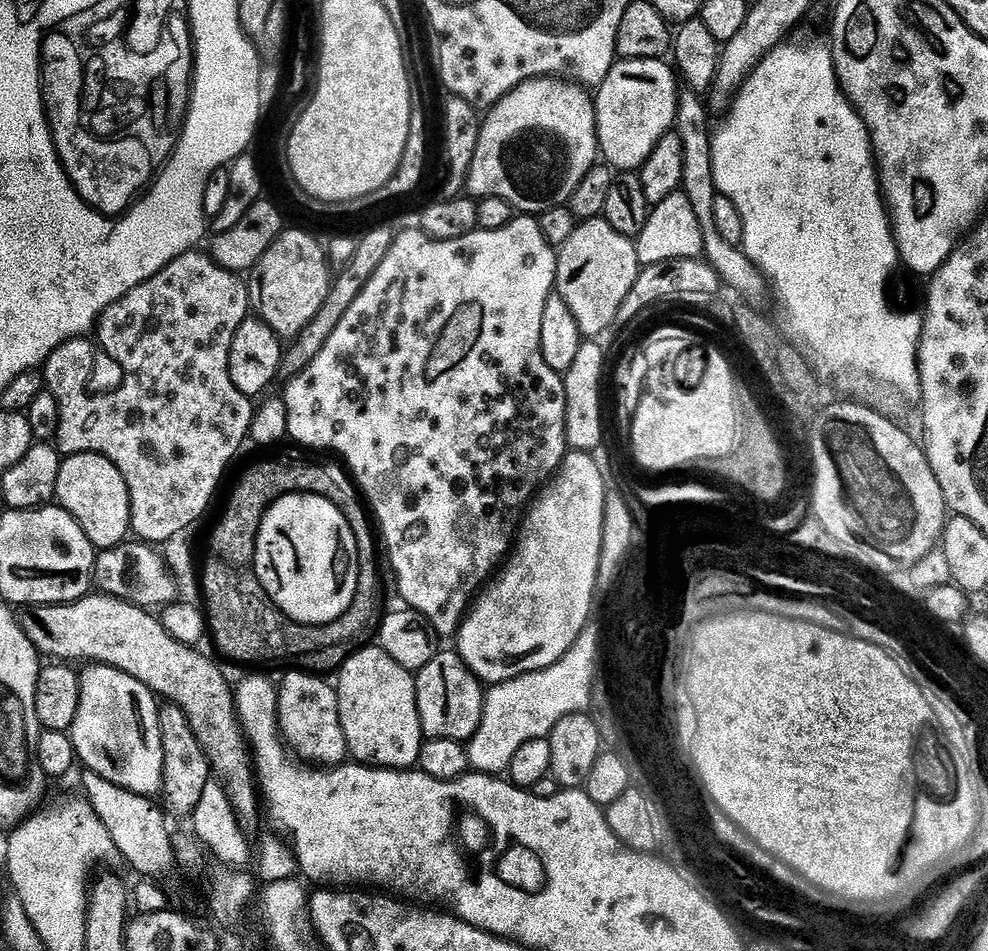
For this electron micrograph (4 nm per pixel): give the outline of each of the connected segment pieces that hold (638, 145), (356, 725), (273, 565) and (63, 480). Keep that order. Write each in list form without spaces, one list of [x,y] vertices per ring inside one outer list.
[[[617,59],[606,78],[595,89],[596,134],[598,148],[609,165],[616,170],[639,170],[643,168],[646,158],[658,146],[658,142],[667,132],[673,131],[676,123],[678,89],[677,73],[671,63],[664,60],[621,60]]]
[[[364,646],[356,652],[344,665],[340,668],[340,677],[334,680],[336,697],[338,698],[338,714],[342,722],[342,730],[346,734],[346,742],[348,743],[349,757],[355,763],[365,765],[369,768],[386,768],[389,770],[408,770],[413,767],[420,759],[420,748],[424,745],[426,739],[424,735],[424,727],[420,725],[420,715],[418,714],[418,702],[416,701],[416,681],[413,673],[408,672],[402,666],[398,666],[398,662],[394,662],[394,658],[390,658],[390,654],[386,654],[384,649],[379,646]]]
[[[283,496],[268,508],[256,539],[255,579],[276,607],[299,624],[319,626],[339,618],[354,602],[360,559],[350,522],[321,496]]]
[[[83,452],[61,459],[55,503],[64,508],[82,526],[97,550],[114,549],[129,539],[132,526],[130,494],[122,470],[98,454]]]

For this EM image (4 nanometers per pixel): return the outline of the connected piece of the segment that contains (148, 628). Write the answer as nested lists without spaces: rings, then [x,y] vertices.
[[[89,594],[77,600],[75,604],[38,604],[35,606],[24,606],[16,612],[16,620],[22,628],[22,634],[26,634],[26,638],[30,638],[30,642],[35,646],[36,651],[40,653],[41,657],[51,658],[56,662],[76,662],[72,660],[88,660],[84,662],[91,662],[92,664],[105,664],[111,668],[117,668],[122,670],[126,674],[130,674],[130,678],[138,678],[138,682],[142,682],[149,688],[152,693],[157,697],[163,698],[165,701],[177,704],[181,710],[186,714],[190,726],[194,730],[194,734],[198,738],[198,742],[202,746],[202,750],[206,754],[211,771],[214,773],[215,779],[219,780],[225,791],[228,794],[229,802],[233,806],[233,810],[236,812],[236,816],[240,821],[240,826],[245,835],[249,838],[255,837],[254,834],[260,828],[260,820],[257,817],[258,812],[256,810],[256,796],[258,800],[258,790],[254,781],[254,761],[250,755],[250,745],[244,735],[243,729],[240,727],[240,720],[236,717],[236,700],[234,697],[234,688],[228,680],[224,677],[224,672],[216,664],[211,664],[202,653],[196,652],[195,647],[178,642],[174,638],[170,638],[170,634],[165,628],[160,625],[159,619],[149,611],[148,608],[140,608],[138,605],[132,604],[126,599],[120,599],[116,596],[109,596],[103,594]]]

